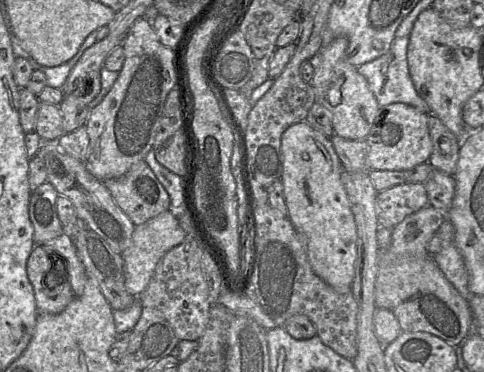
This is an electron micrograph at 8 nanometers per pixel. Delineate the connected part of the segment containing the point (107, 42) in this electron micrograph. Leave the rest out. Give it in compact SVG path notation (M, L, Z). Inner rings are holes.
M107 36L86 49L70 71L66 82L61 88L64 96L75 96L79 101L86 105L90 103L101 90L101 69L105 59L114 48L119 45L122 46L123 40L124 36Z

